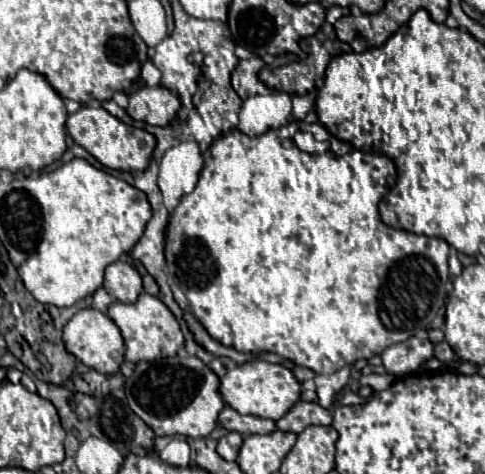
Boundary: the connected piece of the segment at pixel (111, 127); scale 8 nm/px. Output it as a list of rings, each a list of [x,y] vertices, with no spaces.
[[[82,106],[76,114],[68,116],[66,130],[68,130],[68,136],[76,144],[86,148],[100,164],[104,164],[106,168],[112,168],[112,170],[126,170],[126,172],[146,170],[146,166],[150,162],[150,154],[154,150],[152,134],[120,122],[118,118],[108,114],[104,108]]]

